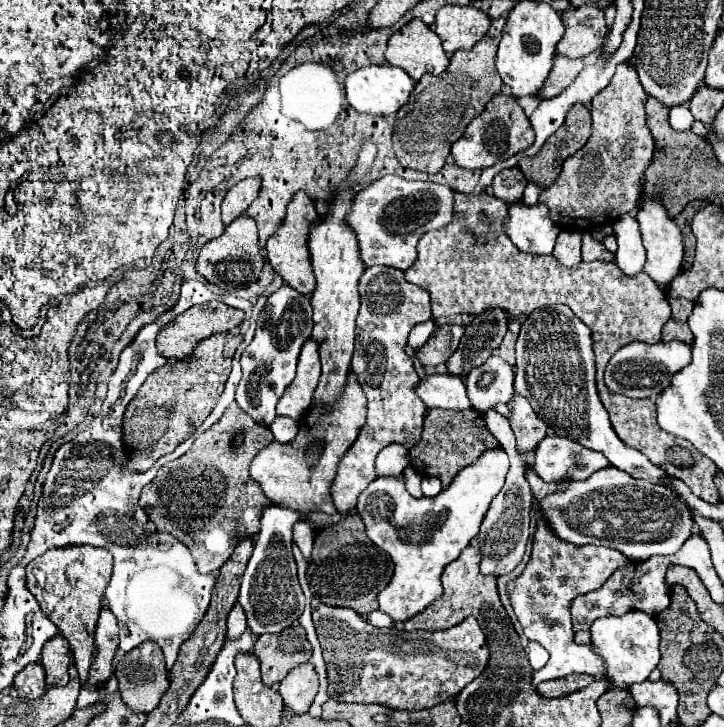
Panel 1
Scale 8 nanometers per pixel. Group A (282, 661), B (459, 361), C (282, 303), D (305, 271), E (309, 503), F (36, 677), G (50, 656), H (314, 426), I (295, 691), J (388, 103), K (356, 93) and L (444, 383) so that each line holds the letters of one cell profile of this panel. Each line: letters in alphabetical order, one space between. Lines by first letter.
A
B
C
D
E H
F
G
I
J K
L

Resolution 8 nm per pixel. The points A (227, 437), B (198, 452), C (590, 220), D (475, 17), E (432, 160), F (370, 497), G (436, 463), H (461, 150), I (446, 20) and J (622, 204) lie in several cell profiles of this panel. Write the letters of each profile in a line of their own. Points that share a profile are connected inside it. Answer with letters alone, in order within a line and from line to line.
A B
C J
D I
E
F
G
H

